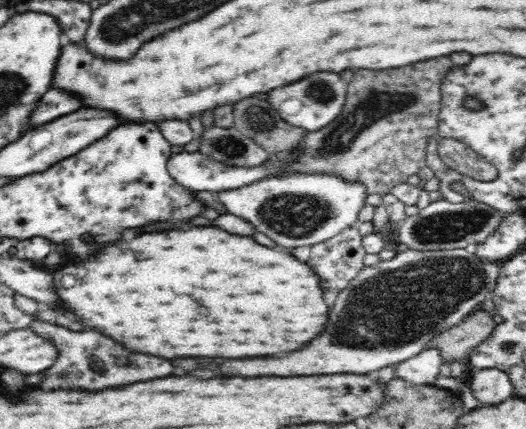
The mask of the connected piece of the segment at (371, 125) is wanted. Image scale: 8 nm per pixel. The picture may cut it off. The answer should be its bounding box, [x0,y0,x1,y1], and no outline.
[267,57,453,195]

